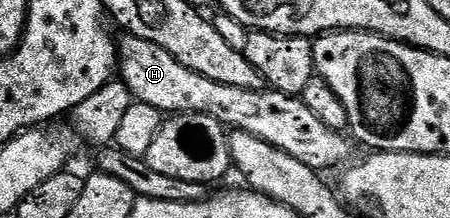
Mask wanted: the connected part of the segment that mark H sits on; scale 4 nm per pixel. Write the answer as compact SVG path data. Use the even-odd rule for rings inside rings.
M131 34L124 38L119 43L119 79L136 102L155 105L155 109L163 113L203 113L207 117L215 117L226 128L251 133L251 137L259 137L259 141L267 141L267 145L275 145L275 149L291 153L295 161L303 161L303 165L318 173L326 173L340 163L348 164L354 158L354 144L350 136L327 129L327 125L323 125L323 121L317 120L311 109L303 105L300 97L272 89L235 89L235 85L211 81L179 65L179 61L175 61L167 49L159 49L159 45L151 45Z

